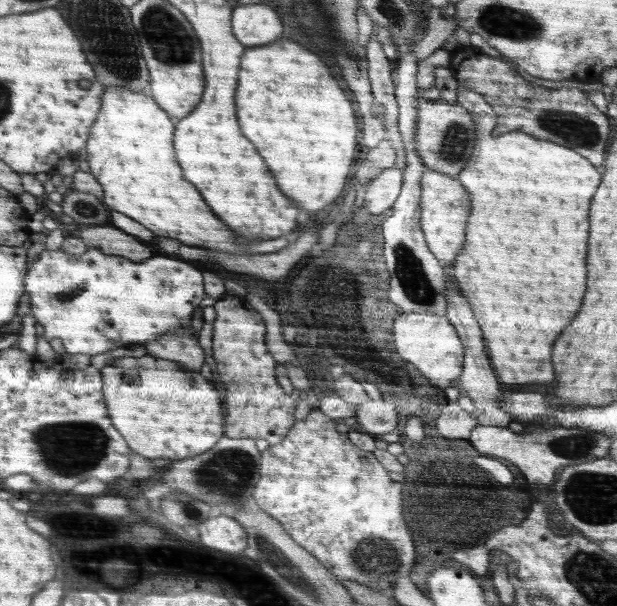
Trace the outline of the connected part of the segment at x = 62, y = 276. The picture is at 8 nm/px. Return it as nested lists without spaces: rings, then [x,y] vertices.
[[[54,249],[54,251],[42,251],[39,259],[32,264],[26,277],[26,293],[30,295],[31,311],[33,311],[37,321],[44,328],[44,337],[49,342],[51,339],[60,339],[62,347],[66,353],[85,353],[88,355],[98,355],[98,353],[106,353],[110,349],[116,349],[120,345],[128,345],[128,343],[144,343],[146,339],[156,339],[158,335],[162,335],[164,331],[176,329],[180,323],[188,325],[190,323],[190,315],[192,311],[198,307],[198,303],[204,297],[204,283],[202,283],[202,273],[194,267],[190,267],[184,260],[174,259],[168,255],[158,254],[160,257],[150,257],[148,261],[142,263],[132,263],[132,261],[116,256],[106,254],[98,249],[87,249],[82,255],[74,255],[66,253],[62,249]]]

